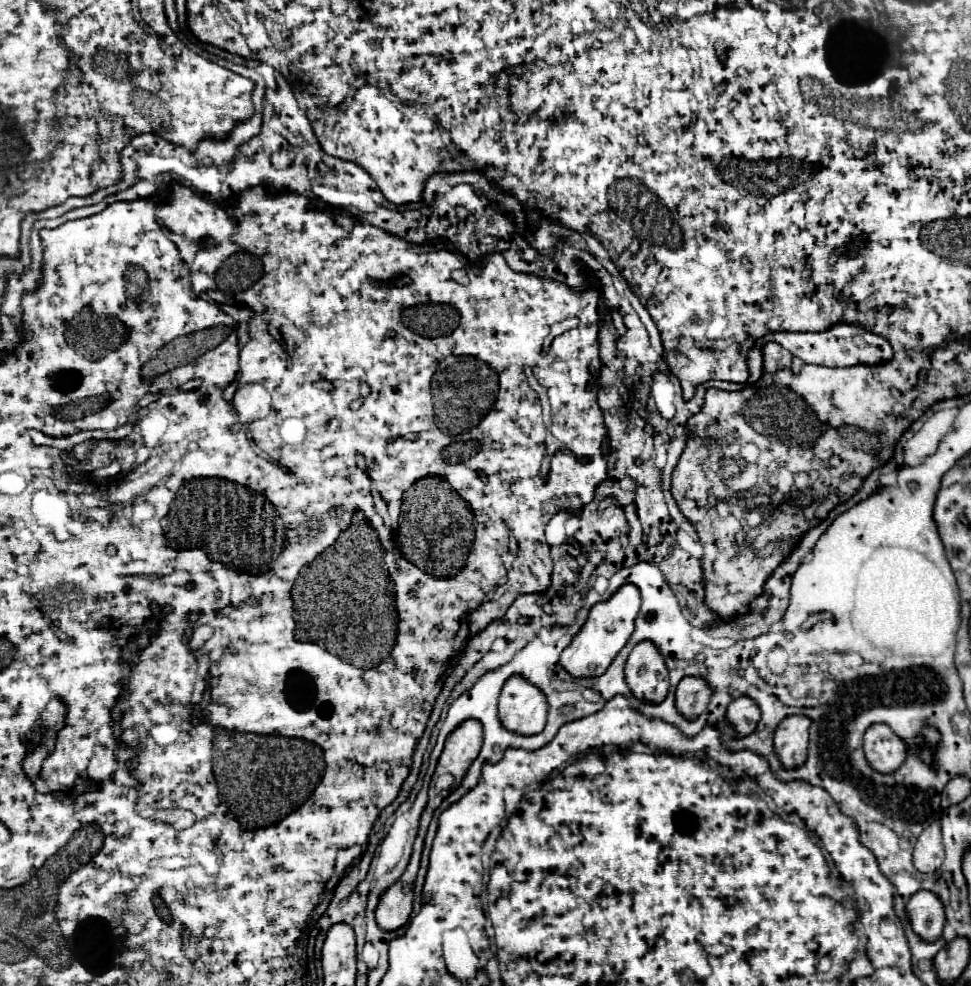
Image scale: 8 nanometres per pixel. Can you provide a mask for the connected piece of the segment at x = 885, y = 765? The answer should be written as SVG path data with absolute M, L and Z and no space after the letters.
M874 724L864 734L864 754L872 770L880 774L892 774L906 762L910 746L898 738L886 724Z

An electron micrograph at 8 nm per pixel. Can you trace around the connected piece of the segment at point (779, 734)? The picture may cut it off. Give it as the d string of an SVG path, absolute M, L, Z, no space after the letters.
M788 716L784 718L774 732L774 752L786 770L800 768L808 758L808 728L810 718L806 716Z

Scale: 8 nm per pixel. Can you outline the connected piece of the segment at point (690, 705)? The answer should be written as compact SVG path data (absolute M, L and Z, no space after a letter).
M682 678L676 688L676 708L684 718L698 718L710 700L710 688L700 678Z

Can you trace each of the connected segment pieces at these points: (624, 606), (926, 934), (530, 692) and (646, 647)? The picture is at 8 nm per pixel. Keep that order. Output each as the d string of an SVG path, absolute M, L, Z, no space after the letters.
M634 584L622 586L610 600L596 604L590 610L590 616L582 630L574 636L572 644L562 652L560 666L572 676L572 678L596 678L606 672L606 668L612 664L616 654L626 646L634 632L634 620L640 610L640 592Z
M920 890L916 892L908 904L906 914L910 918L912 930L926 942L936 942L942 936L944 928L944 906L936 894Z
M512 676L504 684L498 716L506 730L522 736L538 734L546 726L546 710L546 696L522 676Z
M640 642L634 646L626 668L626 684L634 698L660 704L668 694L668 670L652 642Z

